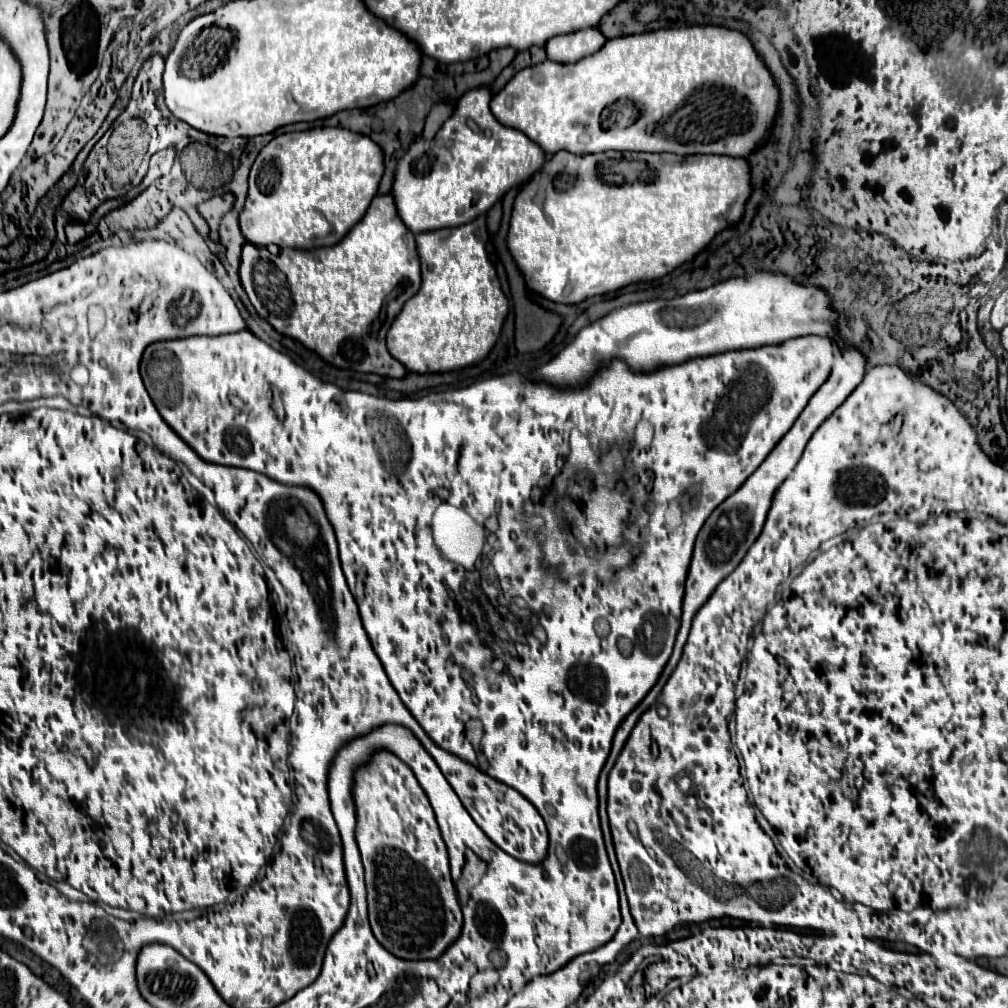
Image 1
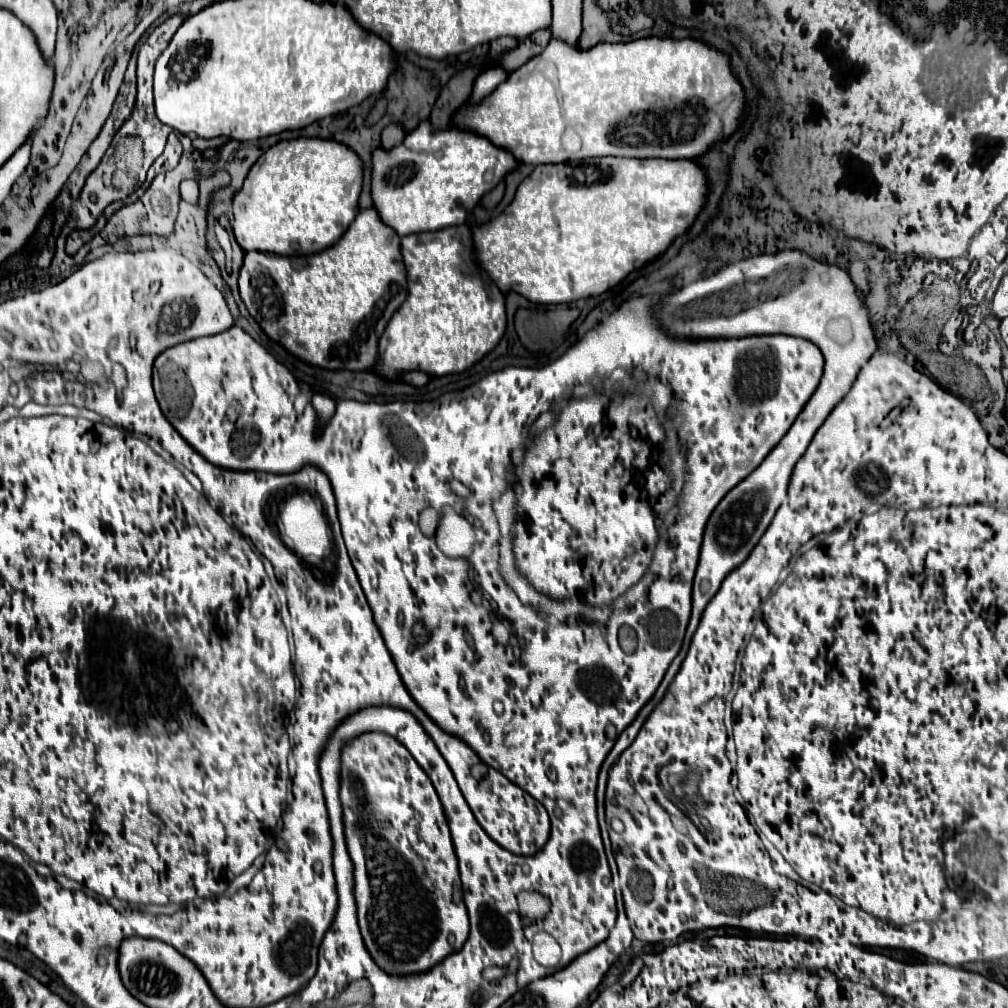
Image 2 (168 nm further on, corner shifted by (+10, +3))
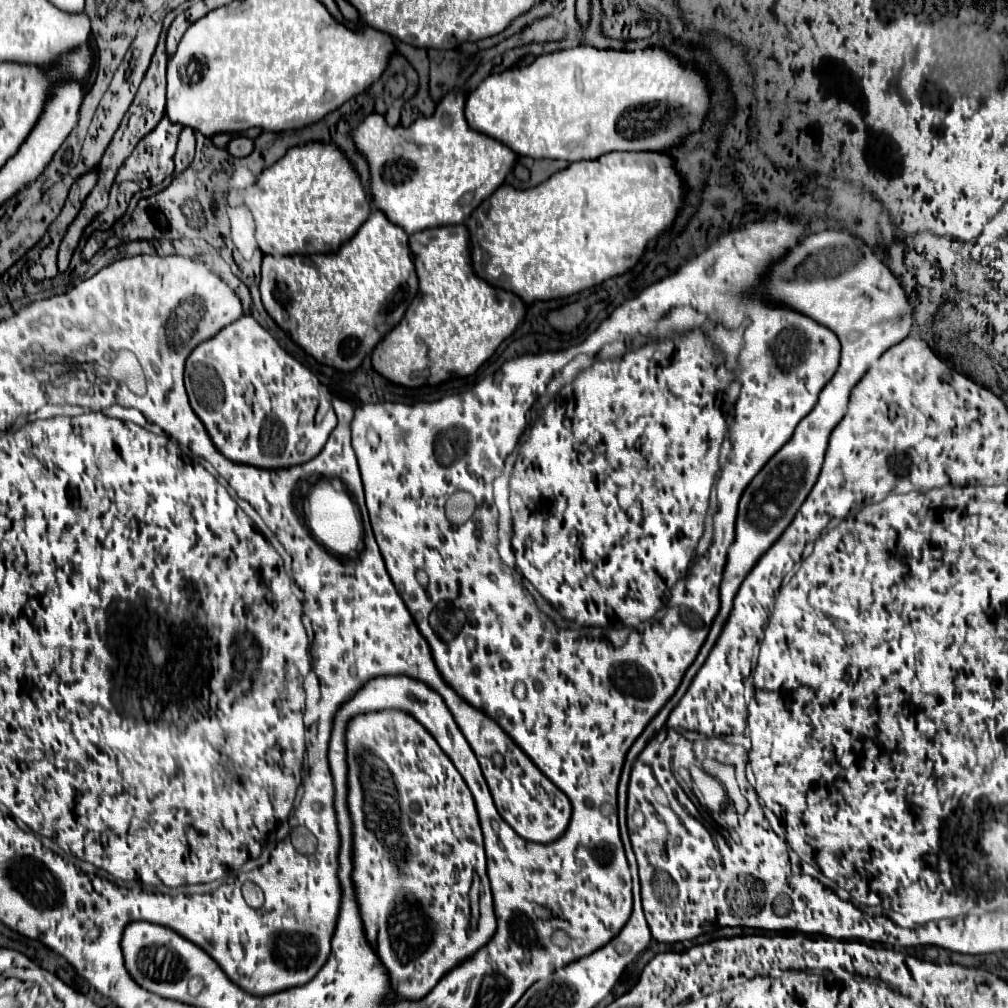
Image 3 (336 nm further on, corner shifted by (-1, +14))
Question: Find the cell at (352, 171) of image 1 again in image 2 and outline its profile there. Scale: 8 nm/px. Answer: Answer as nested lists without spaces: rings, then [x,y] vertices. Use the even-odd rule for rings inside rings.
[[[323,138],[281,140],[271,146],[249,170],[243,188],[233,198],[233,234],[243,250],[259,250],[283,256],[305,256],[321,252],[339,240],[357,214],[363,188],[363,162],[345,144]]]

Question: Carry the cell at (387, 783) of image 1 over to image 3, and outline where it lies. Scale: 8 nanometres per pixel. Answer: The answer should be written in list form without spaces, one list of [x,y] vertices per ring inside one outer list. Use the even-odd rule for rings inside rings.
[[[384,709],[384,711],[372,711],[372,713],[362,713],[356,715],[354,721],[348,723],[346,731],[346,749],[348,749],[348,811],[352,817],[352,839],[354,839],[354,849],[352,849],[352,881],[356,889],[356,901],[360,909],[360,919],[364,923],[366,939],[370,945],[374,945],[376,955],[380,957],[382,965],[388,969],[390,975],[390,987],[392,993],[388,997],[390,1003],[400,1003],[400,1001],[420,1001],[426,997],[436,983],[454,967],[470,959],[478,949],[482,949],[496,933],[496,915],[494,915],[494,905],[492,905],[492,889],[486,873],[486,855],[484,855],[484,837],[478,821],[478,811],[474,797],[450,761],[450,757],[440,749],[440,745],[434,741],[434,737],[418,725],[418,721],[398,709]],[[474,877],[478,877],[480,883],[480,893],[478,893],[478,907],[472,909],[470,905],[470,887],[474,885]]]

